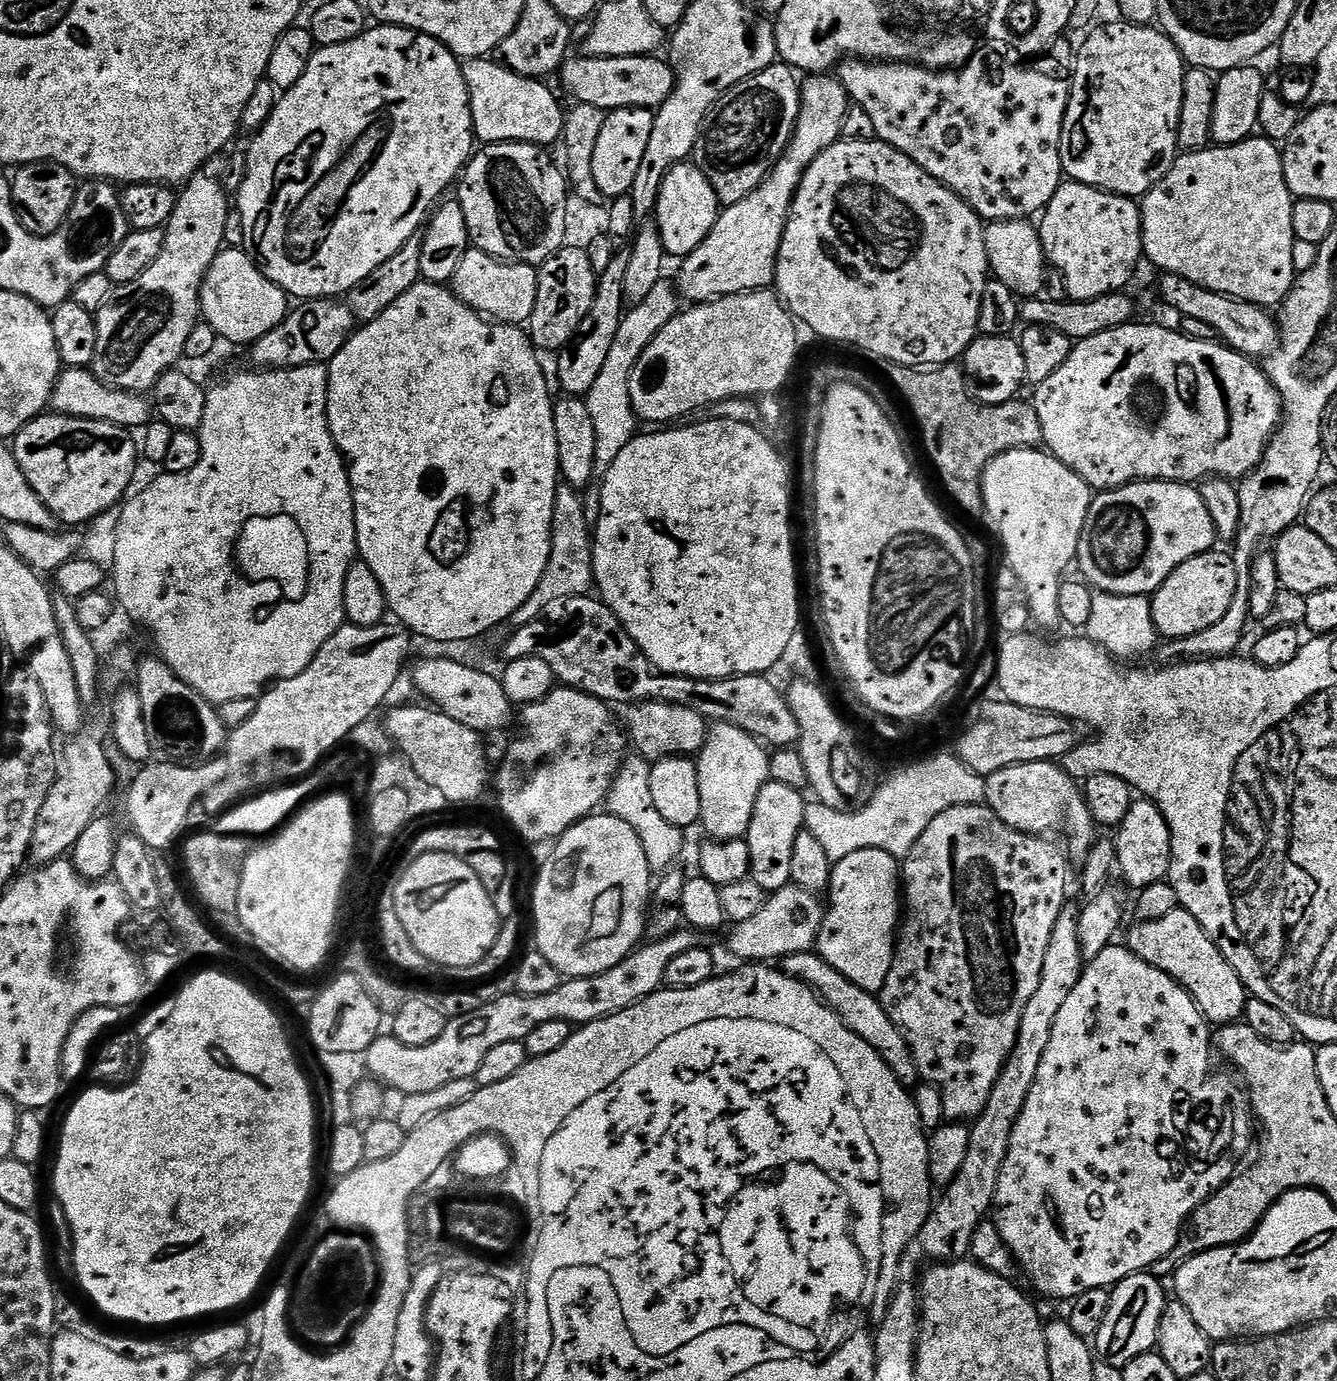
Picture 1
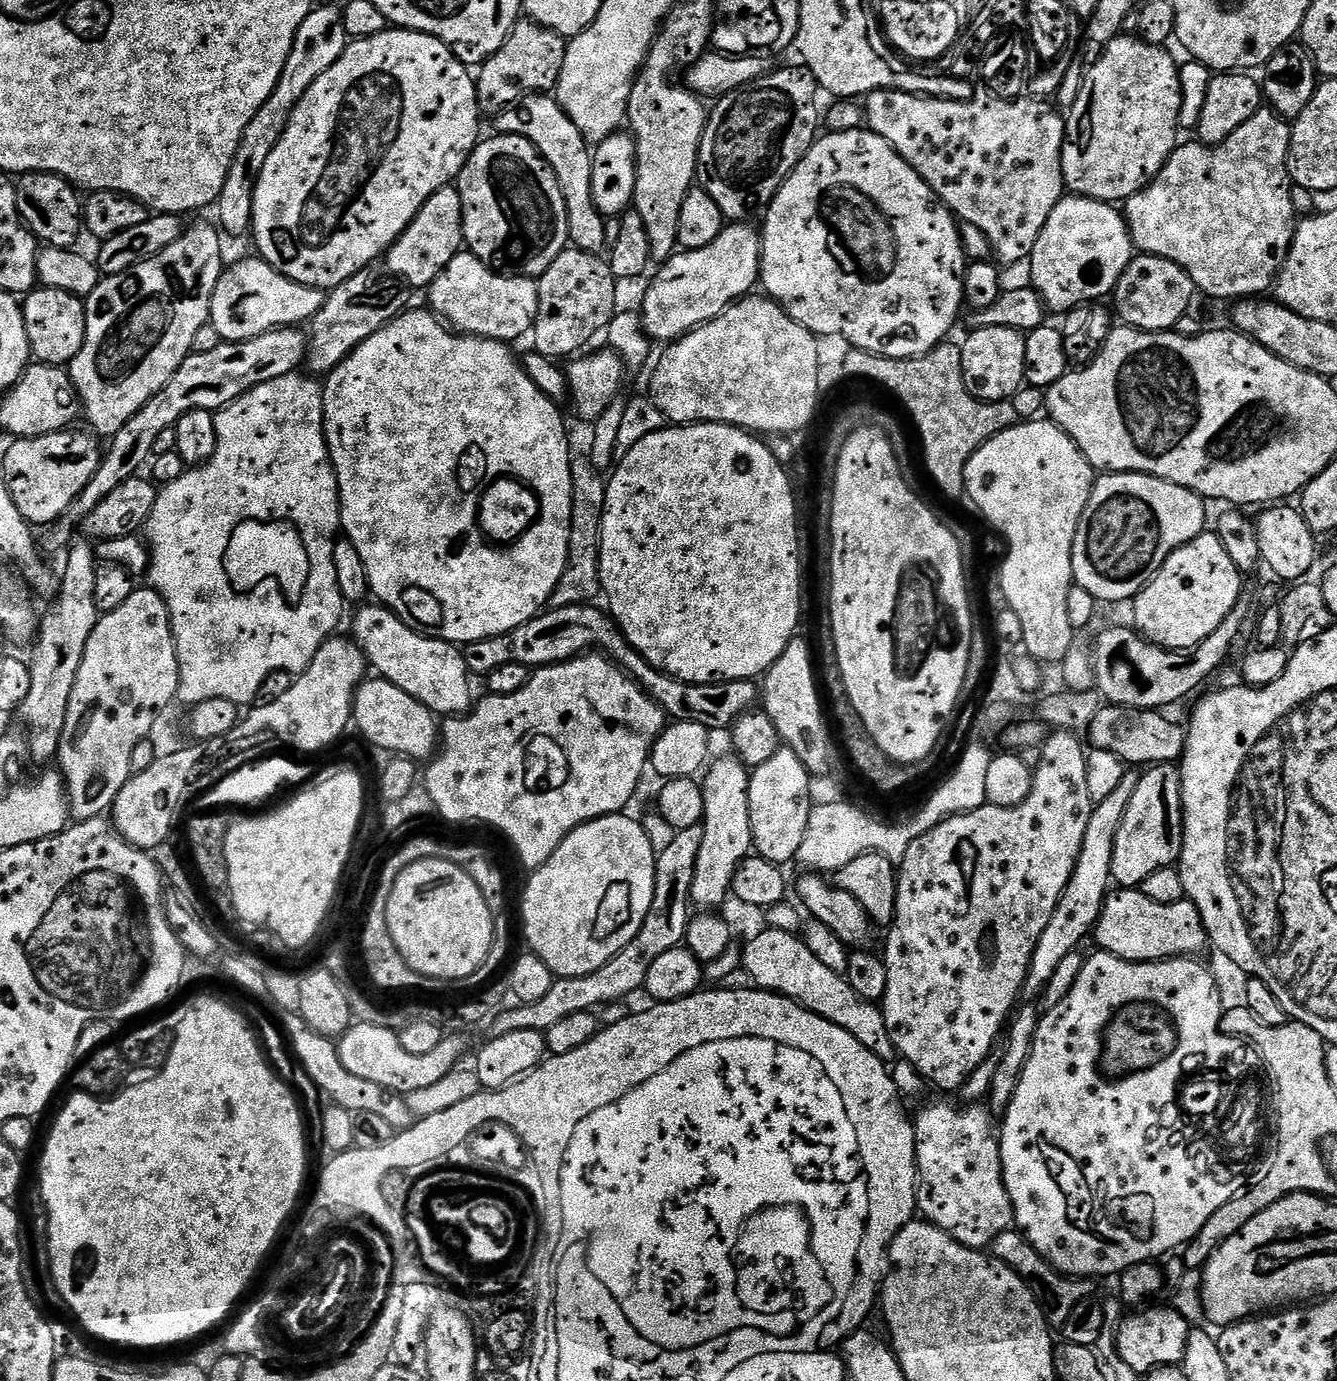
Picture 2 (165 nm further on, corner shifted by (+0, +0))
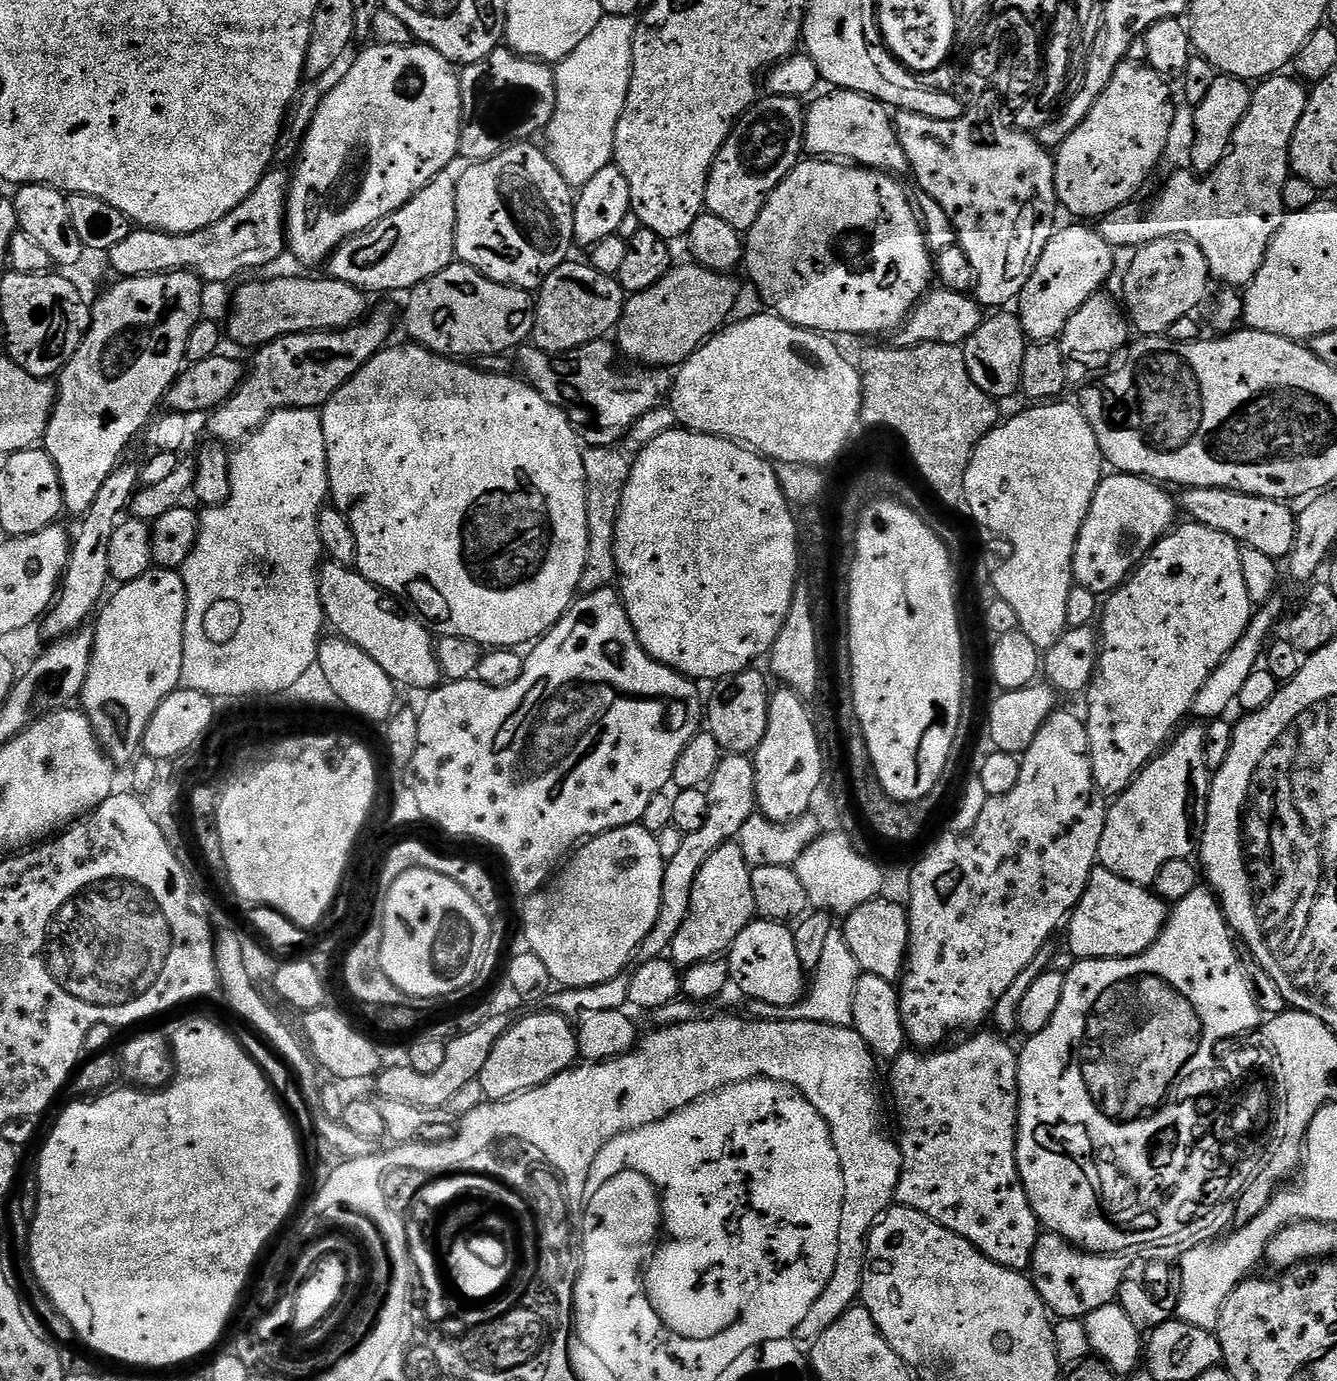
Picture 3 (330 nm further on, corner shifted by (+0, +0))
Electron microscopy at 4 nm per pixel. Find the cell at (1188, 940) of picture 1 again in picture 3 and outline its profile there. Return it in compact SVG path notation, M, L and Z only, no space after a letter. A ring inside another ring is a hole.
M1097 866L1092 869L1086 890L1067 921L1067 951L1072 952L1076 960L1125 960L1137 956L1146 951L1164 931L1169 911L1169 905L1161 900L1155 891L1149 890L1143 884L1126 882L1118 878L1118 874Z

